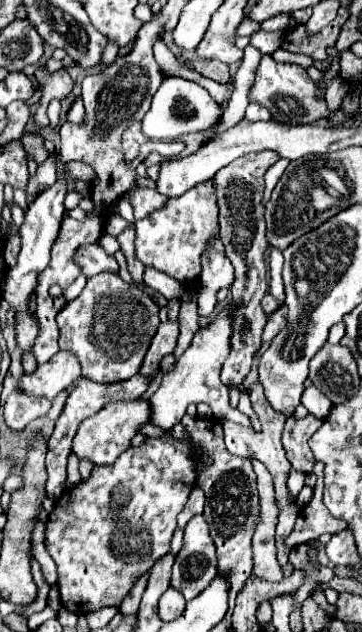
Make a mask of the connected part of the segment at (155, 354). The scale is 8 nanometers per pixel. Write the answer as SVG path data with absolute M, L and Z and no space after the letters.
M167 320L167 322L159 324L139 372L141 374L155 374L159 370L159 360L165 354L171 354L175 350L177 338L179 338L179 320Z

